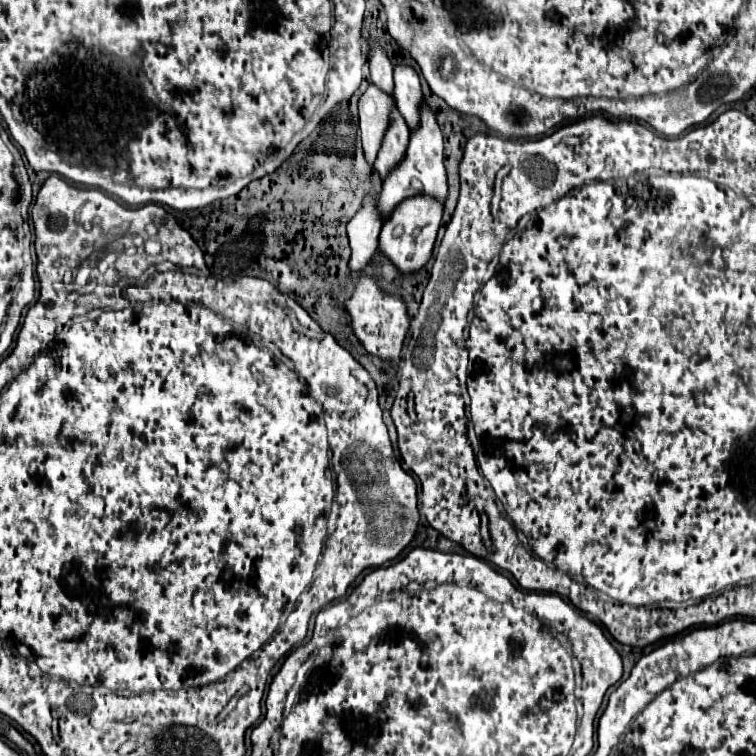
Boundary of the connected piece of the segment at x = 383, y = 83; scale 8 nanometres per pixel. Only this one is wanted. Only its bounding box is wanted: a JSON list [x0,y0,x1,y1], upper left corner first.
[371,46,393,94]

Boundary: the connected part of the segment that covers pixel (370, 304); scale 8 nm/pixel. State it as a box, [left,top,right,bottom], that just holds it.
[345,276,409,360]

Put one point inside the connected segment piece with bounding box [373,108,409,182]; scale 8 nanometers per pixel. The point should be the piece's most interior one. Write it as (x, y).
(395, 142)

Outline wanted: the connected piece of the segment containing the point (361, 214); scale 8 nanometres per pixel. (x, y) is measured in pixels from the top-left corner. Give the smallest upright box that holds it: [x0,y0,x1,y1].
[347,196,381,274]

